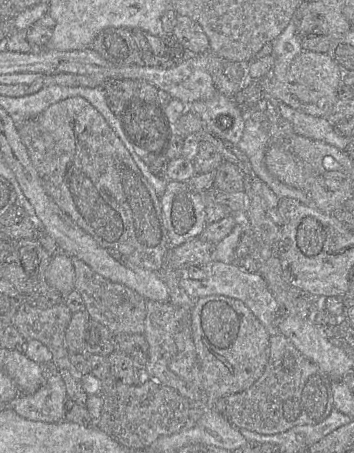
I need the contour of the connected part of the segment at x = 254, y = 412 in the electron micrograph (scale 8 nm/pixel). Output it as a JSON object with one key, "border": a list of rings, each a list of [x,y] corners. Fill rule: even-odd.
{"border":[[[280,332],[269,338],[269,357],[263,374],[248,389],[219,398],[213,408],[238,429],[271,435],[298,425],[324,421],[334,409],[332,381],[319,367],[303,356]]]}

